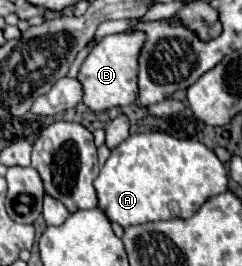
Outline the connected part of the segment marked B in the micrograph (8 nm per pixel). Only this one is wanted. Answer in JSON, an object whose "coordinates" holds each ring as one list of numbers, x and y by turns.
{"coordinates":[[141,30,109,34,93,48,93,52,87,56,77,76,83,84,83,102,91,110,101,112,101,110,109,110,115,106,129,106,137,100,139,54,145,44,145,38,147,38,145,32]]}

